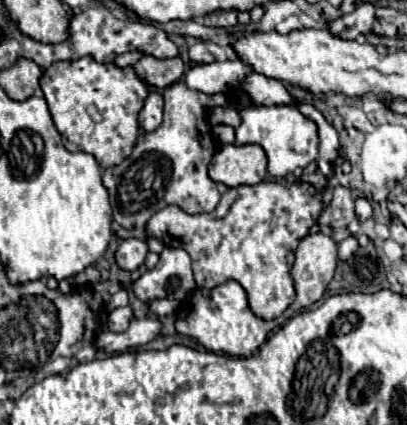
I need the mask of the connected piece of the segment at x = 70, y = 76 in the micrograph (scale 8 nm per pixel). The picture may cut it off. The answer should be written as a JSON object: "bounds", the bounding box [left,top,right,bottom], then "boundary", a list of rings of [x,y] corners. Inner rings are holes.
{"bounds":[40,57,150,169],"boundary":[[[92,57],[58,61],[44,71],[40,87],[50,107],[52,121],[68,151],[94,155],[102,169],[118,165],[128,153],[132,153],[132,145],[138,137],[138,113],[150,93],[148,85],[136,77],[132,67],[120,69],[112,63],[100,65]],[[90,107],[94,107],[100,117],[94,119]]]}

